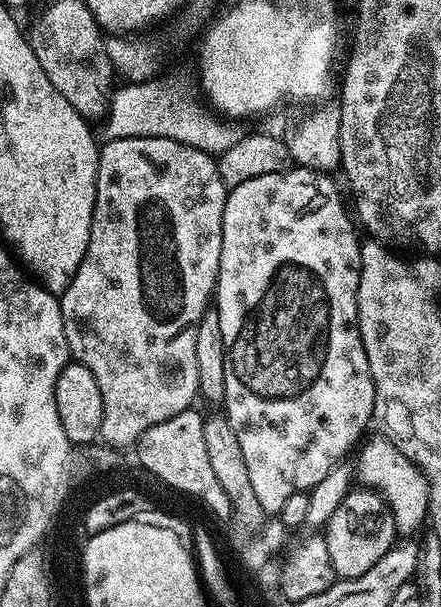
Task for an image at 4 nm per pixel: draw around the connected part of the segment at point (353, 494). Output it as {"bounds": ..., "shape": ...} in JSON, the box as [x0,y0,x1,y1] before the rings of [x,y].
{"bounds":[324,486,396,580],"shape":[[[362,486],[351,490],[336,506],[336,514],[326,523],[324,539],[328,548],[328,558],[332,560],[335,577],[343,580],[360,578],[360,574],[368,574],[390,547],[396,542],[394,516],[390,513],[390,505],[377,492]]]}

